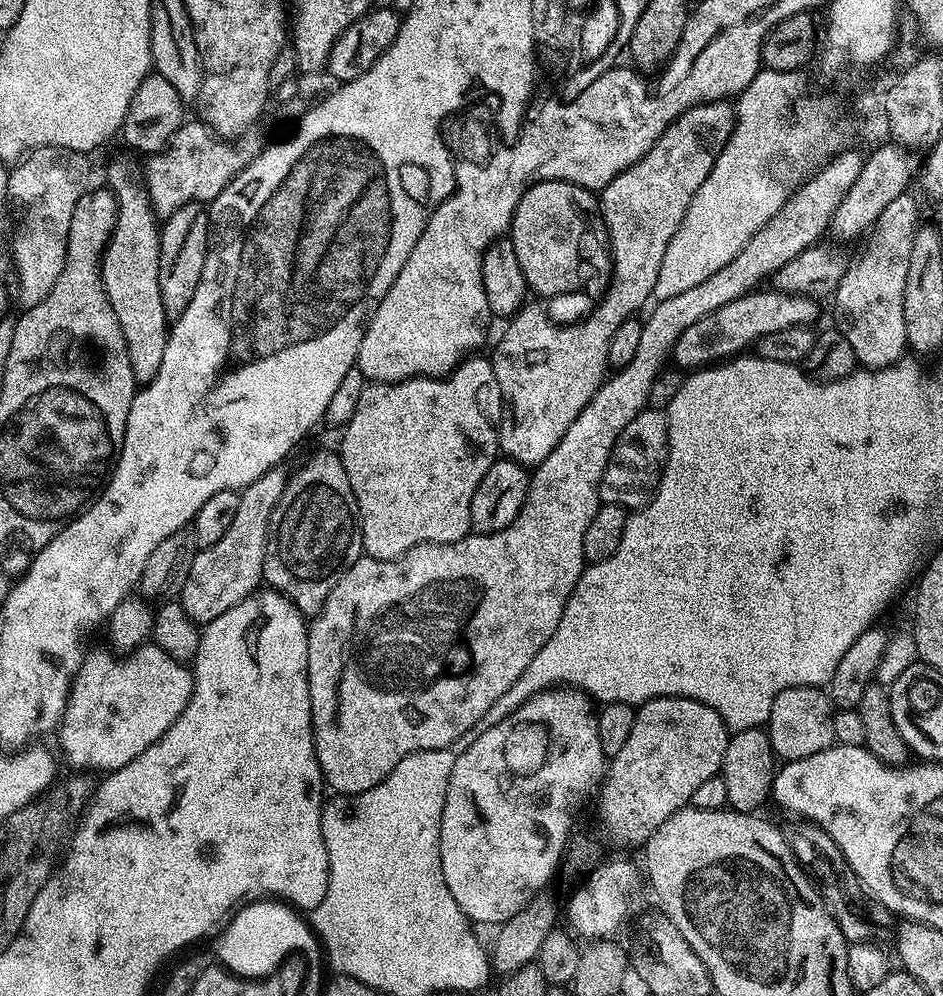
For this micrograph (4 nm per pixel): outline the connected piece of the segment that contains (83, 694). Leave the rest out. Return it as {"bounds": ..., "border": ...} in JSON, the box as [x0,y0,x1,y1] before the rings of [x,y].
{"bounds":[58,642,193,774],"border":[[[151,642],[118,655],[122,656],[115,656],[104,648],[96,648],[93,652],[91,649],[72,680],[64,715],[60,717],[58,725],[60,748],[69,766],[74,768],[72,770],[84,774],[117,772],[122,766],[134,762],[134,758],[138,758],[146,746],[158,742],[158,738],[162,738],[162,734],[166,734],[166,730],[170,730],[170,726],[180,717],[182,710],[186,710],[192,693],[193,673],[189,669],[187,672],[184,669],[187,667],[181,661],[170,658],[166,650]]]}

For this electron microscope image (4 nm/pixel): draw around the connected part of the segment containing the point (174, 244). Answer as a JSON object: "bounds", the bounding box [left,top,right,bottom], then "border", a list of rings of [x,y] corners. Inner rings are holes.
{"bounds":[158,204,208,322],"border":[[[187,204],[182,210],[174,210],[160,228],[160,257],[158,258],[158,290],[162,292],[162,310],[170,322],[174,322],[190,306],[194,290],[202,278],[202,266],[206,266],[208,253],[208,209],[204,204]]]}

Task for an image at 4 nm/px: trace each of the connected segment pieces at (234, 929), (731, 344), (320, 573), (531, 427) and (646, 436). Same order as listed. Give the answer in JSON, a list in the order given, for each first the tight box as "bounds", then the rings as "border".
[{"bounds":[216,898,318,978],"border":[[[272,898],[245,903],[223,925],[224,933],[216,944],[216,956],[221,961],[217,961],[237,976],[263,978],[272,975],[293,953],[305,954],[318,948],[313,929],[306,923],[305,917],[303,920],[299,915],[303,916],[295,907]]]},{"bounds":[674,290,820,370],"border":[[[779,290],[764,291],[747,292],[745,296],[734,302],[726,302],[726,306],[714,310],[714,314],[706,314],[706,318],[698,318],[698,322],[694,322],[694,326],[689,326],[682,333],[682,338],[678,338],[674,360],[677,360],[682,367],[688,368],[684,370],[699,370],[743,353],[747,349],[744,348],[747,344],[748,347],[755,345],[756,341],[766,334],[786,330],[786,326],[806,328],[815,325],[815,320],[820,316],[819,299],[811,296],[796,296],[792,292]]]},{"bounds":[263,452,365,618],"border":[[[316,452],[293,476],[284,481],[284,489],[270,514],[268,523],[268,541],[264,547],[263,583],[269,589],[291,600],[305,617],[311,618],[320,611],[330,590],[365,555],[360,529],[360,511],[354,498],[354,490],[350,486],[350,478],[346,474],[346,466],[342,466],[339,455],[332,452]]]},{"bounds":[490,100,736,466],"border":[[[715,100],[709,104],[699,104],[686,110],[654,142],[654,146],[634,166],[618,174],[599,193],[600,213],[604,215],[604,225],[608,228],[608,239],[614,245],[612,279],[603,293],[604,301],[577,324],[564,324],[561,328],[552,325],[550,317],[540,304],[525,303],[524,307],[507,321],[504,333],[490,353],[494,378],[500,383],[502,397],[502,423],[498,428],[500,452],[517,464],[535,466],[541,464],[562,442],[562,434],[570,430],[574,418],[582,414],[586,402],[594,398],[600,385],[606,379],[610,365],[610,338],[622,322],[633,319],[636,311],[647,300],[653,299],[654,282],[658,282],[658,266],[662,266],[662,254],[670,246],[670,238],[678,230],[698,186],[706,182],[718,154],[726,146],[732,131],[736,129],[736,110],[728,100]]]},{"bounds":[600,408,668,510],"border":[[[645,408],[622,430],[611,450],[603,480],[600,501],[625,510],[643,508],[655,496],[668,460],[668,418],[665,411]]]}]

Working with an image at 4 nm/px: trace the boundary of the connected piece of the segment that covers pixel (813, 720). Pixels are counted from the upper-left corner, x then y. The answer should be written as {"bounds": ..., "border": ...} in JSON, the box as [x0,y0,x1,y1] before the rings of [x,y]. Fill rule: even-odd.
{"bounds":[766,686,834,762],"border":[[[794,686],[782,690],[774,698],[774,706],[770,710],[770,718],[766,725],[773,753],[781,761],[787,762],[798,758],[810,758],[810,754],[818,754],[831,748],[834,743],[833,711],[834,705],[823,687]]]}

